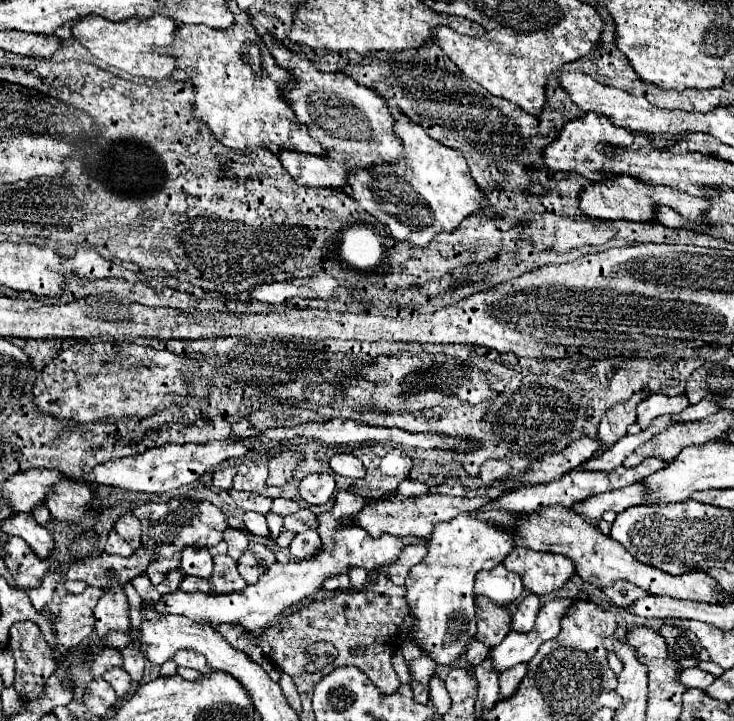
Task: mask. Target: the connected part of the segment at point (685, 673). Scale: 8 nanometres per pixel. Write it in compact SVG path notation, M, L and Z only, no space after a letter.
M685 668L679 672L679 682L685 684L687 688L699 688L699 690L707 690L707 686L713 682L715 678L709 672L703 672L701 668Z

